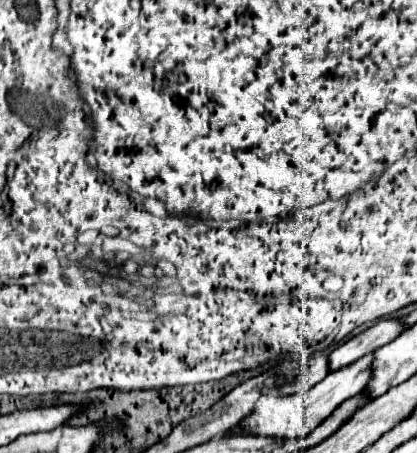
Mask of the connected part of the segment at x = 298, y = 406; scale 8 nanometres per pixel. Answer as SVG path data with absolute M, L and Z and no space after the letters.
M368 353L360 357L356 363L350 363L348 367L342 367L340 371L328 373L316 387L304 393L288 395L288 397L278 397L278 395L262 395L256 403L256 411L244 423L240 423L240 429L250 433L250 435L266 435L266 437L302 437L308 435L314 427L322 423L342 401L348 397L358 395L370 381L372 381L372 359L374 353Z

